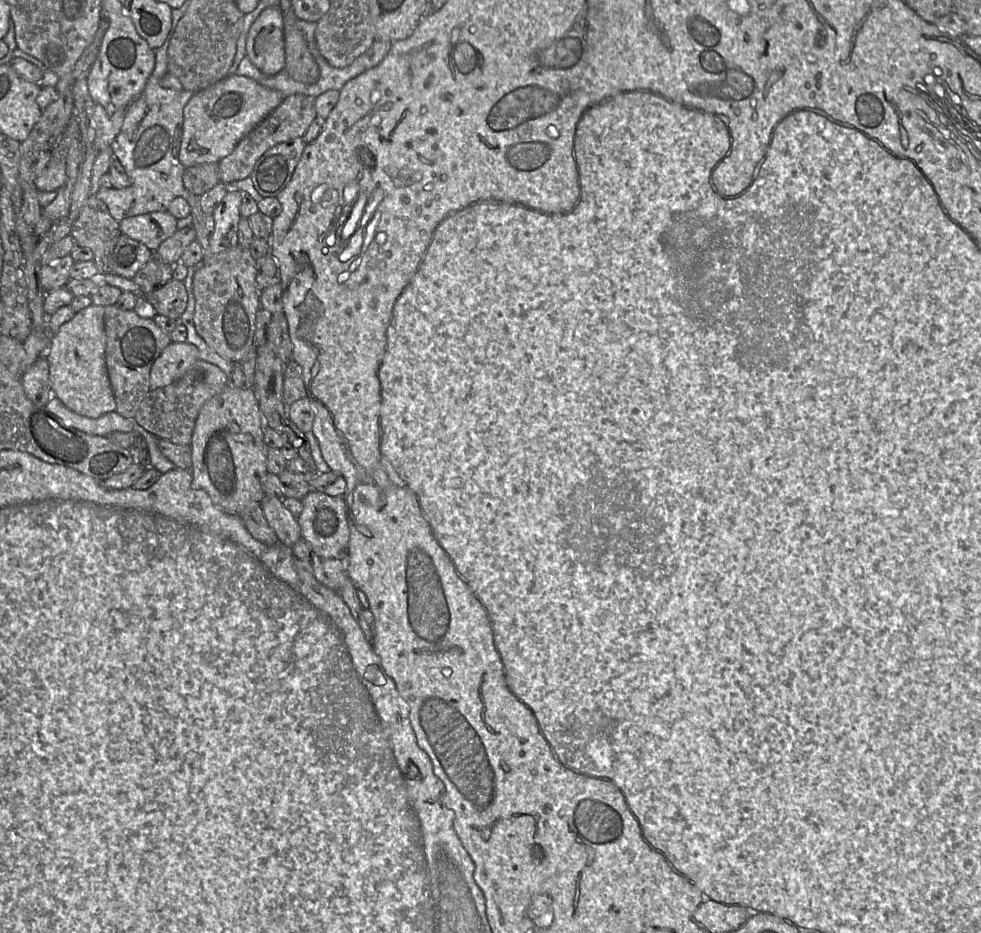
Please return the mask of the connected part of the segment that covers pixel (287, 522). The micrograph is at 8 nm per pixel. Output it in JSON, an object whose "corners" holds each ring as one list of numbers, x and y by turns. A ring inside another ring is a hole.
{"corners":[[265,495,260,506,279,542,292,547,302,538,297,518,283,506,281,498]]}

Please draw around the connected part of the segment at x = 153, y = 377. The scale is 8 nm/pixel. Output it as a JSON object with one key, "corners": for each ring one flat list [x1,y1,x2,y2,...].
{"corners":[[171,342,150,370,150,390,165,387,180,377,199,359,197,347,188,342]]}

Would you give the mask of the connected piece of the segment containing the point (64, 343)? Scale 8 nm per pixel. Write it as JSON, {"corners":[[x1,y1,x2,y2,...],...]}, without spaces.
{"corners":[[94,304,75,313,71,320,64,323,59,330,52,335,48,349,44,354,49,363,49,380,52,388,52,396,57,397,73,412,88,418,99,418,116,409,116,402,105,362,106,335,104,314,105,307]]}

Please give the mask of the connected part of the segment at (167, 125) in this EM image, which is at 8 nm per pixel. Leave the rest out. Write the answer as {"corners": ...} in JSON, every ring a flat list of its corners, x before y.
{"corners":[[170,30,164,44,155,51,155,67,153,73,140,97,126,108,121,130,111,144,113,156,124,167,130,179,130,185,122,189,101,187,95,194,98,199,106,204,111,216,119,223,128,217,151,212,167,211,170,203,176,197,183,197,184,193,187,192,183,183,183,174,186,168,179,160,179,151,183,130,184,107,195,93,184,89,165,89,160,85,160,80,168,73,168,48,174,32,175,30]]}

